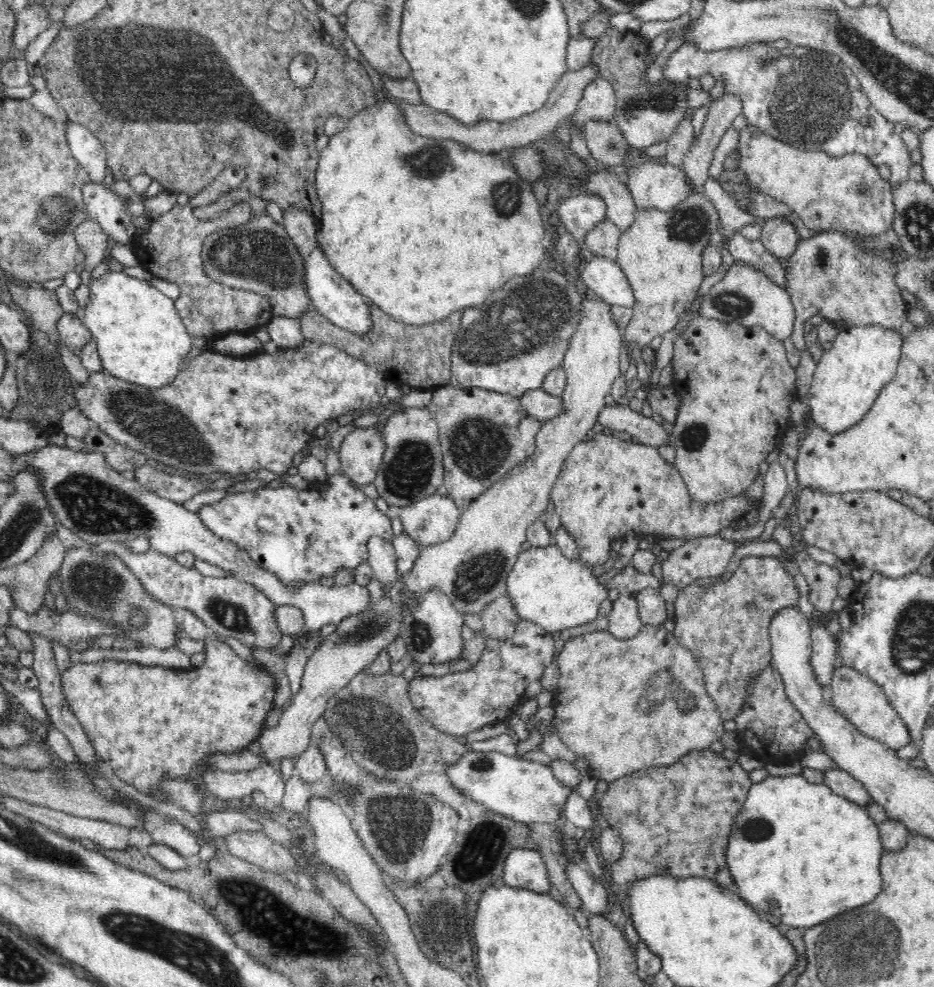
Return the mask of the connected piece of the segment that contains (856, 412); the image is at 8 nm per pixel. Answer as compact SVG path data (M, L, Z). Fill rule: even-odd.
M872 325L843 327L832 347L820 356L810 383L810 420L829 432L840 434L858 424L872 408L878 393L894 378L903 338L899 332Z

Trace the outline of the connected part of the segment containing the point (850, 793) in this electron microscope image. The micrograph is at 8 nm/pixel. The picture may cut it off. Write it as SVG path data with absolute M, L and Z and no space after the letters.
M830 768L824 772L824 784L830 787L836 794L843 796L853 804L868 808L875 801L864 783L856 780L850 773L840 768Z

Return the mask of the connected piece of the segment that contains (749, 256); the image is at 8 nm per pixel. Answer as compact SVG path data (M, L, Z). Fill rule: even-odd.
M740 230L727 240L728 252L736 261L746 263L765 275L778 286L786 287L786 271L775 256L765 250L761 240L748 240Z

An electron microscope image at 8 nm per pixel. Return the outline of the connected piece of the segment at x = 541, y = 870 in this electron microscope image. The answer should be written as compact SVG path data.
M513 848L504 860L502 878L510 888L523 888L536 893L548 893L548 871L538 851Z

